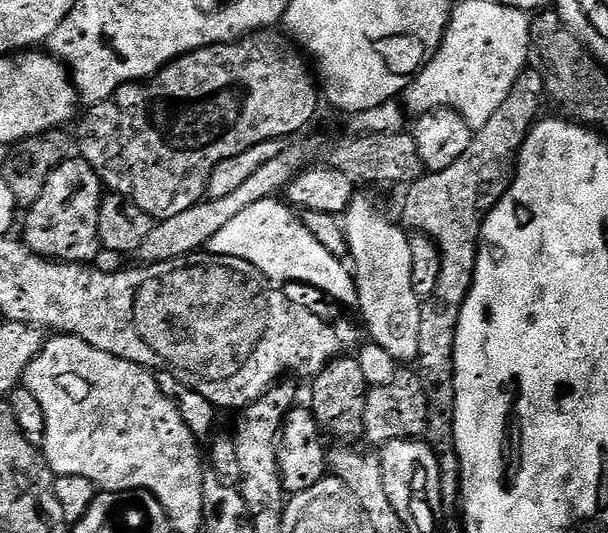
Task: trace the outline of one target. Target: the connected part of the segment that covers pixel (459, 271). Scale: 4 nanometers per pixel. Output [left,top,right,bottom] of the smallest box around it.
[399,67,545,515]

